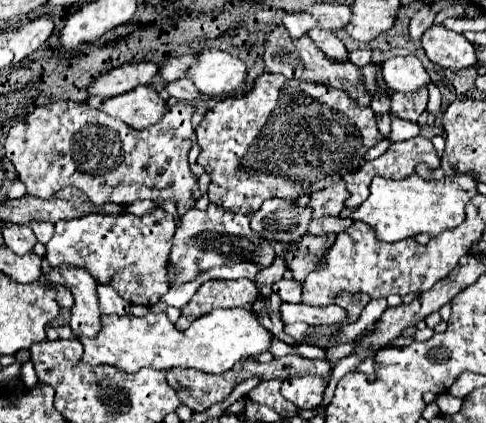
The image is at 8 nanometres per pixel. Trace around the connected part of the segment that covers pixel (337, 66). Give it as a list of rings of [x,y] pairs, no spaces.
[[[278,25],[268,37],[264,61],[266,61],[266,69],[270,73],[280,73],[284,77],[294,77],[294,79],[302,79],[302,81],[310,81],[310,83],[326,83],[330,87],[342,87],[350,95],[350,99],[354,99],[362,107],[370,105],[374,95],[388,95],[384,89],[380,89],[376,85],[380,63],[368,63],[364,67],[358,67],[350,61],[346,61],[346,63],[330,61],[330,57],[322,55],[322,51],[318,51],[318,47],[314,47],[314,43],[310,43],[310,37],[292,39],[288,35],[286,27],[282,27],[282,25]]]

